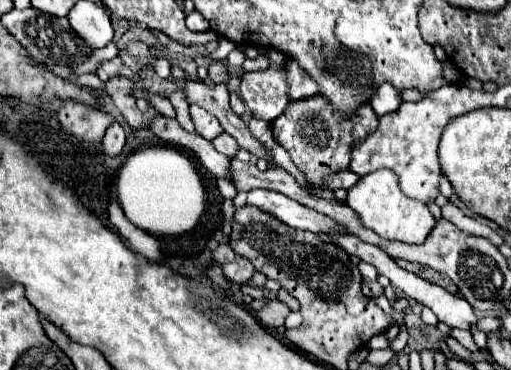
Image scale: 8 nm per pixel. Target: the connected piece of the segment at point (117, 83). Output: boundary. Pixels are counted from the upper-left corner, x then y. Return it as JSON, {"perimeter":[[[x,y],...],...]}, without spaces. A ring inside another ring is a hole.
{"perimeter":[[[114,76],[114,78],[106,80],[106,84],[104,84],[104,94],[108,94],[112,98],[116,108],[122,112],[124,120],[132,128],[144,128],[146,120],[144,120],[142,112],[136,108],[136,98],[134,98],[132,90],[134,90],[134,82],[124,76]]]}

